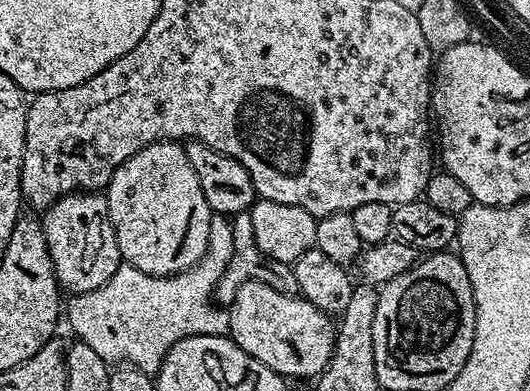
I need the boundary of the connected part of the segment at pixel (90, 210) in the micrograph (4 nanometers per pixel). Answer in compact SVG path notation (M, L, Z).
M70 192L42 213L41 223L60 289L67 291L68 288L71 294L92 292L113 278L119 269L121 257L109 218L106 195L99 192Z

